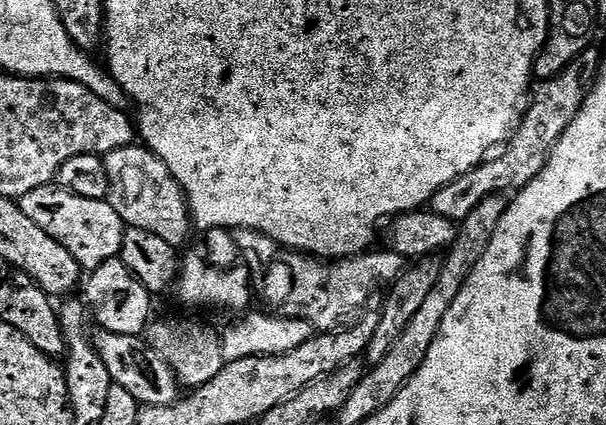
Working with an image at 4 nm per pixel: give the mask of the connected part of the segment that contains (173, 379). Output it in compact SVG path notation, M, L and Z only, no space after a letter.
M98 331L92 341L97 347L99 358L103 358L103 366L107 366L113 383L130 391L137 403L143 406L171 405L180 399L179 379L171 366L152 348L148 339Z

